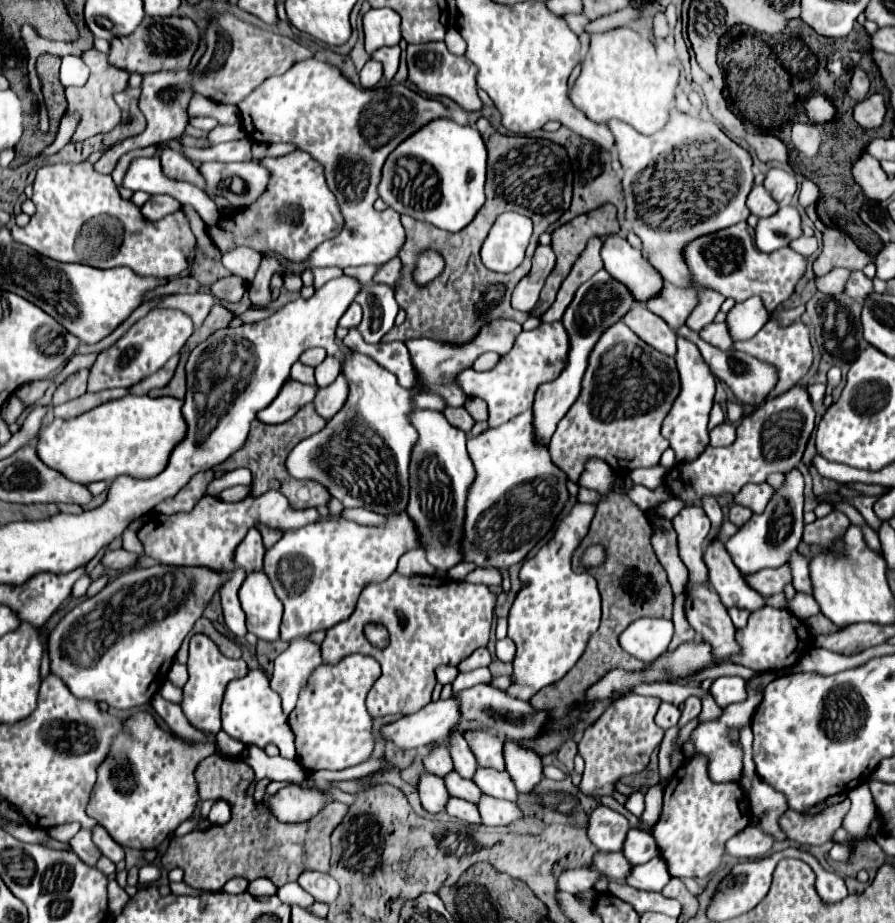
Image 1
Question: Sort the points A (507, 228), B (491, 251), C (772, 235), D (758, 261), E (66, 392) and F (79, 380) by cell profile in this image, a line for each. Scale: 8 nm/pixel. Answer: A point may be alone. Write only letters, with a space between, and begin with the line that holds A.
A B
C
D
E F

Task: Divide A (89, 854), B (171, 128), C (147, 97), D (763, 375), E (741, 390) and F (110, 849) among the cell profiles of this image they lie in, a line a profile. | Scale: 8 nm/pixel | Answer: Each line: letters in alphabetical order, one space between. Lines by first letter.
A
B C
D E
F

